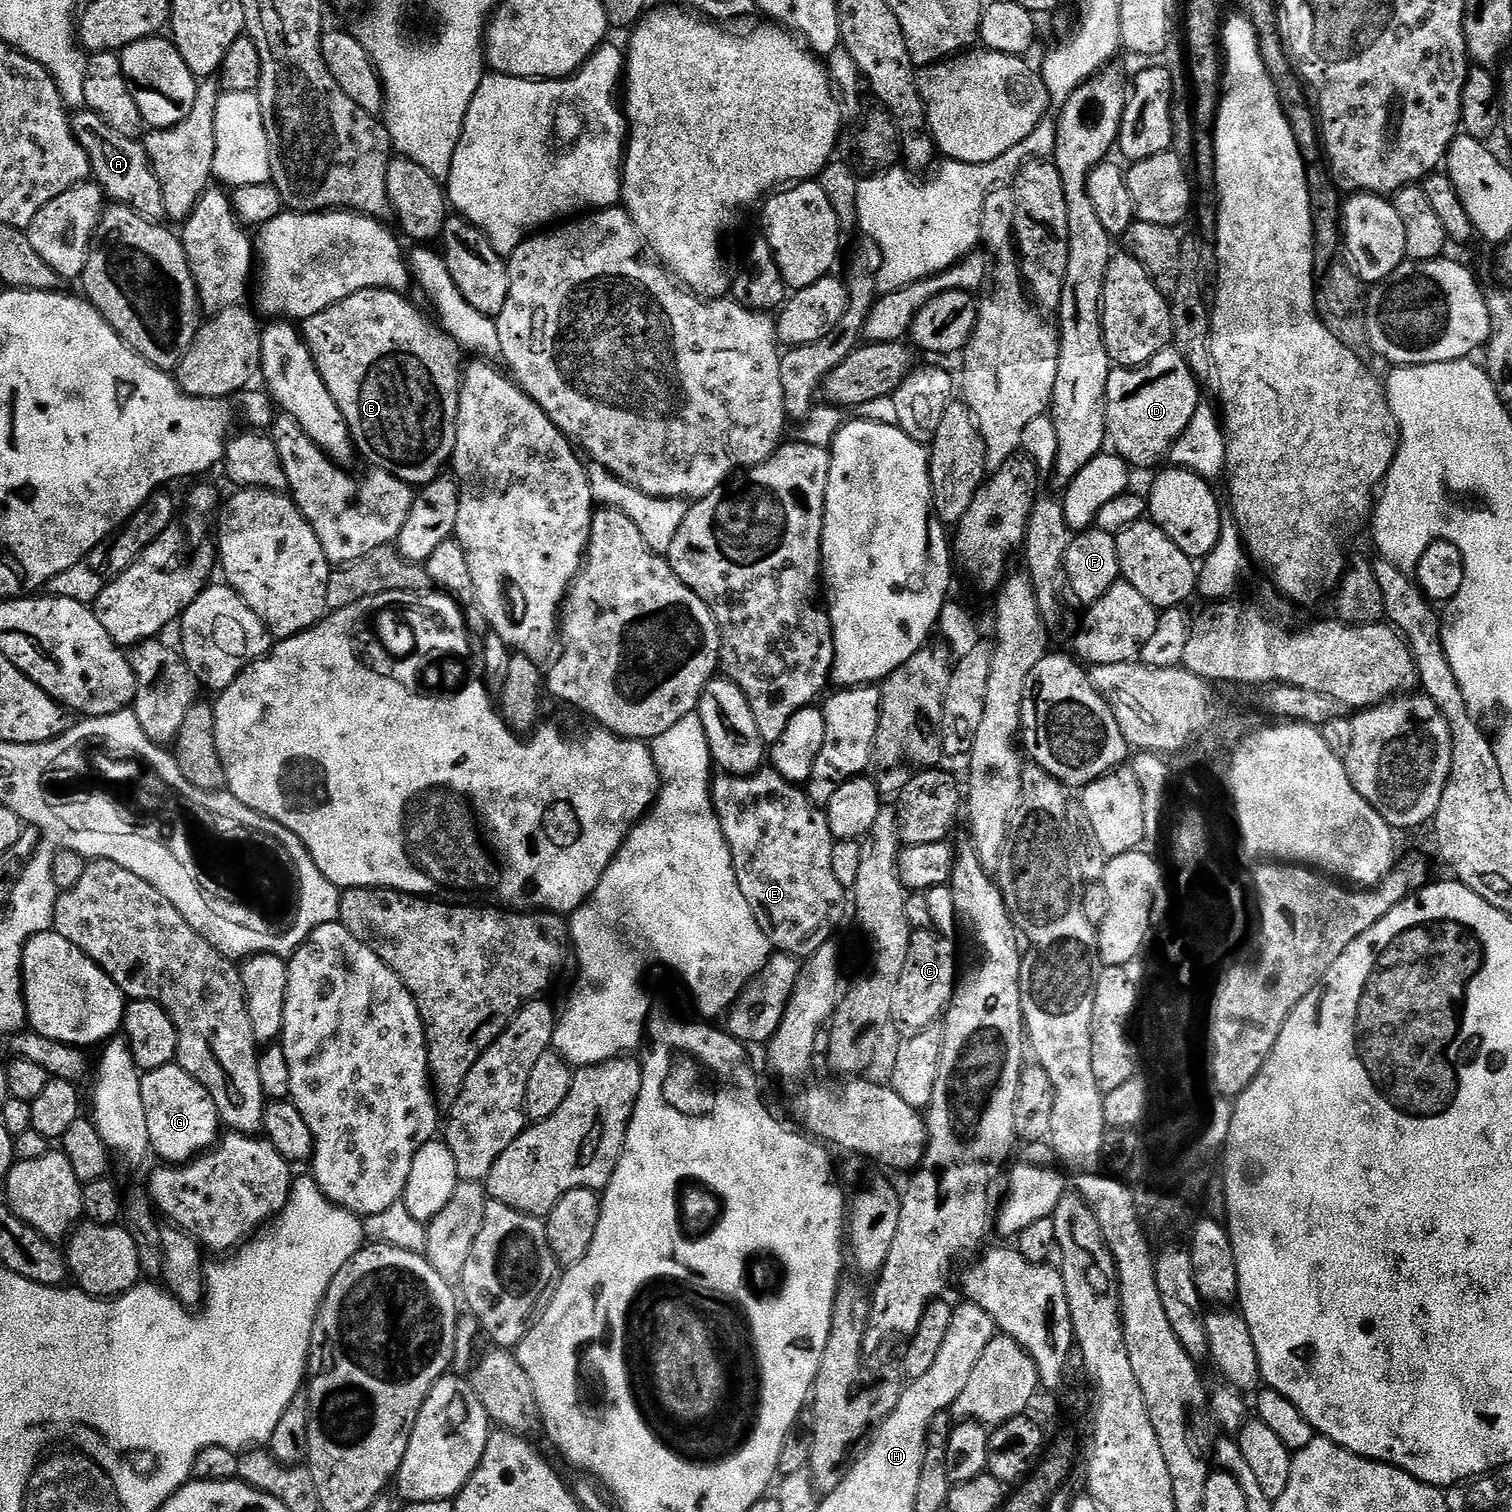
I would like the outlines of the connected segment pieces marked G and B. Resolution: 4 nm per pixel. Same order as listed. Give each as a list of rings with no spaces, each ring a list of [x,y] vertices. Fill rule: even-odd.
[[[173,1062],[158,1070],[150,1070],[140,1077],[142,1102],[146,1106],[146,1130],[150,1134],[150,1148],[168,1166],[183,1166],[197,1156],[216,1147],[221,1139],[222,1121],[214,1106],[214,1098],[179,1063]]]
[[[371,288],[350,294],[350,298],[342,298],[334,306],[314,314],[309,320],[303,321],[302,331],[304,341],[308,344],[310,354],[318,366],[318,374],[322,374],[322,382],[326,382],[326,390],[330,390],[330,398],[342,410],[342,418],[348,423],[348,429],[352,435],[352,442],[357,453],[360,452],[369,460],[372,468],[381,468],[390,474],[394,474],[399,480],[405,480],[413,486],[429,484],[433,478],[441,475],[440,468],[452,459],[452,451],[456,445],[456,423],[458,422],[458,410],[460,409],[460,386],[462,383],[462,364],[456,359],[462,354],[462,348],[433,321],[427,320],[414,305],[408,301],[407,295],[399,292],[391,292],[388,288]]]

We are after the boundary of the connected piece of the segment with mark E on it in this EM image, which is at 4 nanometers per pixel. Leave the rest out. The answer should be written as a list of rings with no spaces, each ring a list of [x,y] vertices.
[[[765,766],[760,771],[749,776],[730,776],[720,774],[713,779],[712,783],[712,805],[718,814],[718,822],[722,826],[722,834],[730,846],[730,854],[734,862],[734,870],[738,878],[738,886],[742,894],[746,897],[746,902],[750,902],[750,910],[754,910],[754,918],[758,926],[768,935],[768,941],[771,942],[776,952],[785,952],[786,955],[793,958],[807,958],[814,955],[826,942],[833,939],[840,928],[840,923],[844,920],[844,904],[846,908],[846,889],[841,882],[834,876],[833,863],[831,861],[831,850],[834,845],[832,831],[828,825],[828,814],[823,807],[813,804],[812,800],[803,787],[792,784],[782,774],[778,774],[776,769],[771,766]]]

